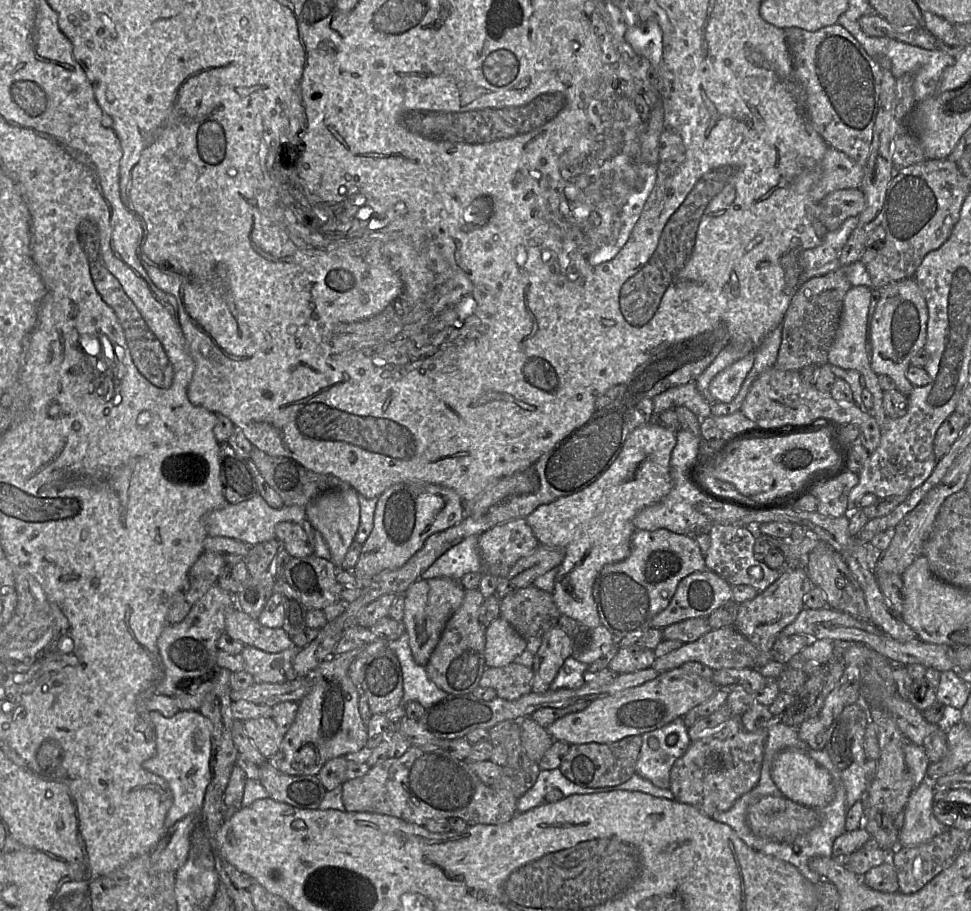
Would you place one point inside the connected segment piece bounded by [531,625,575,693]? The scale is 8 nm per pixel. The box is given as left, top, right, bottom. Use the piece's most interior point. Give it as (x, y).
(556, 646)

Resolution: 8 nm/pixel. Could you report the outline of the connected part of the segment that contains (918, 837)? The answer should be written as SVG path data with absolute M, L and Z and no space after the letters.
M929 779L913 789L905 807L905 823L899 831L898 846L916 846L949 828L933 814L933 795L934 787Z

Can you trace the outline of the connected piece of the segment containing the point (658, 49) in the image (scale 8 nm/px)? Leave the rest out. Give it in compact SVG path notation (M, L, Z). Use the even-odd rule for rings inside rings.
M635 25L626 30L625 40L636 54L646 57L653 65L657 65L663 54L661 35L660 27Z

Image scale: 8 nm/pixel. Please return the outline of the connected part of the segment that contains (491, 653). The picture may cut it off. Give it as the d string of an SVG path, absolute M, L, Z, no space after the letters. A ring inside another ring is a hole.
M502 617L486 627L485 638L484 658L487 668L506 666L526 650L527 640Z

